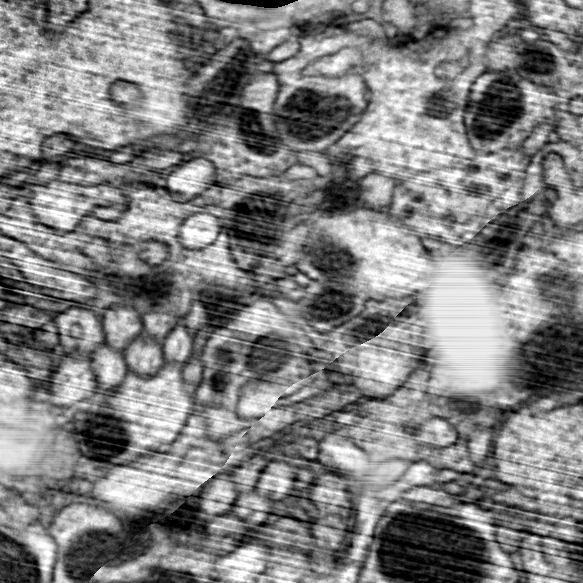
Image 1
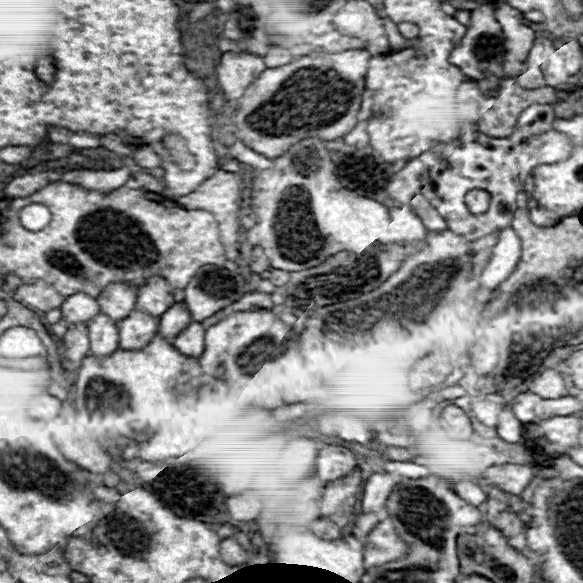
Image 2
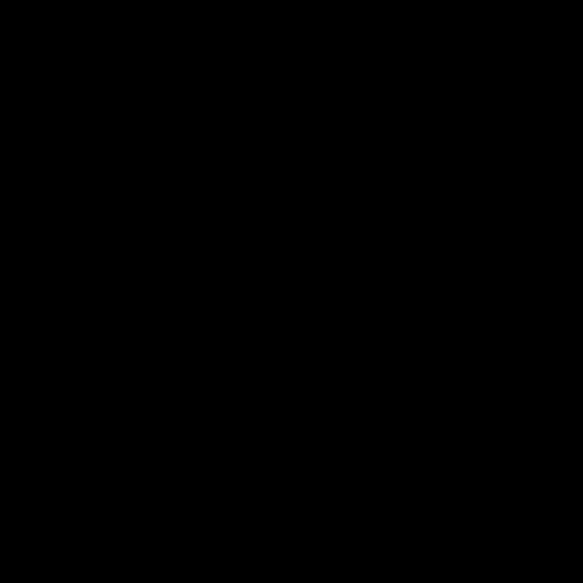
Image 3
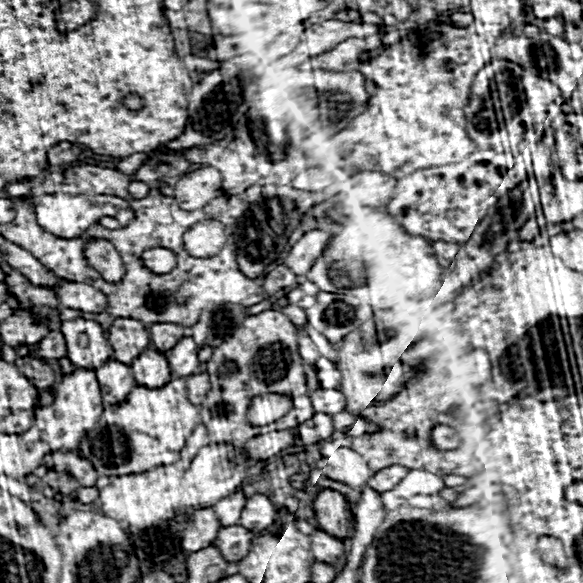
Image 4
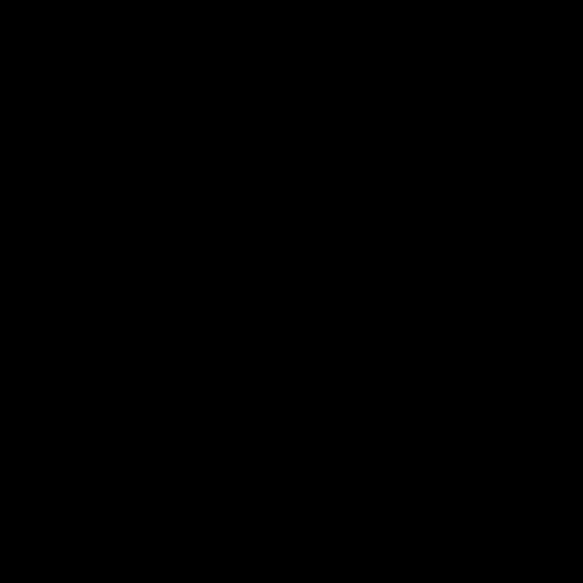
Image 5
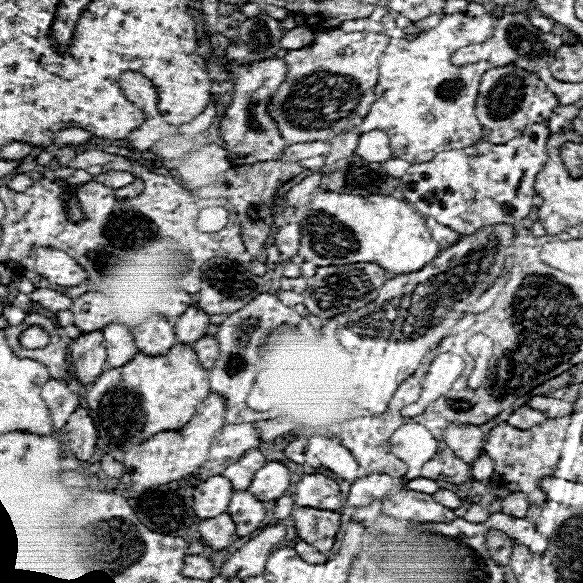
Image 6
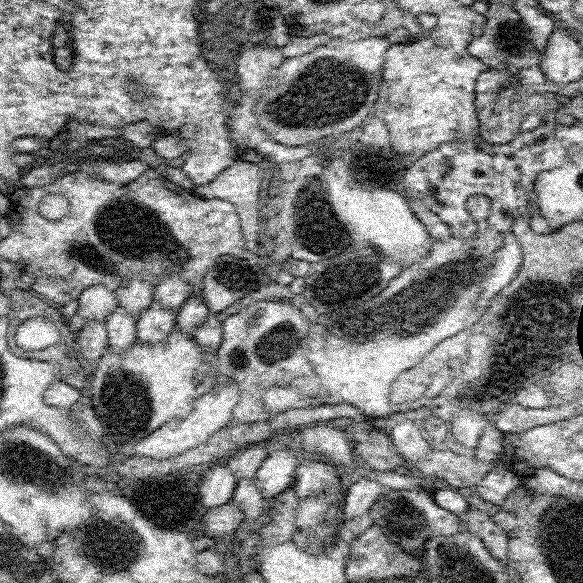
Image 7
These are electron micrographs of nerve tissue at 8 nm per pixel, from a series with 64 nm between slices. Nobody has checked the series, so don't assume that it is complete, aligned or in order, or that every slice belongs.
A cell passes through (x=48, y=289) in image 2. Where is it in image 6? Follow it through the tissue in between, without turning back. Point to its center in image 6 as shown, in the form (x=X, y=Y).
(x=56, y=302)

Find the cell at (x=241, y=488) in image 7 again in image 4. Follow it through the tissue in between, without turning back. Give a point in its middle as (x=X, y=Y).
(x=234, y=541)

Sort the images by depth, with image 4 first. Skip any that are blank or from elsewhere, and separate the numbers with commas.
4, 1, 6, 7, 2

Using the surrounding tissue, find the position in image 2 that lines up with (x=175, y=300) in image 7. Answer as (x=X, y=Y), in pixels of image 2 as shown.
(x=156, y=310)

